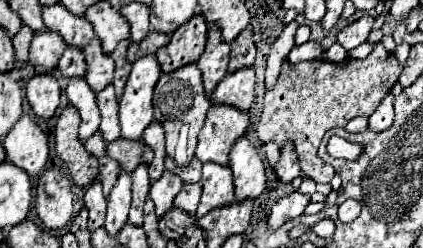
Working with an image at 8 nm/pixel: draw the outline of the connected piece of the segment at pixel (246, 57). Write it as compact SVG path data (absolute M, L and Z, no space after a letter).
M250 26L240 36L236 36L236 40L230 46L232 46L232 52L230 52L228 72L236 72L236 70L252 66L254 56L256 56L256 46L252 42L252 28Z

